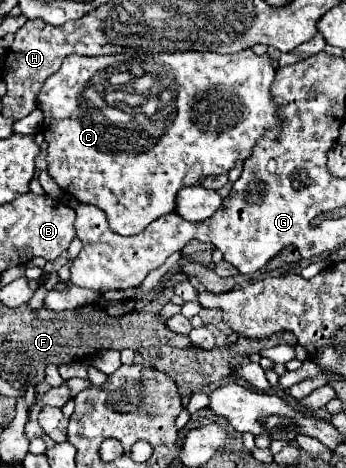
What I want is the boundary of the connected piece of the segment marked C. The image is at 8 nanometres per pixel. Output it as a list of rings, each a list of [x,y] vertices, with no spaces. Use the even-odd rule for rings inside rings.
[[[252,49],[240,51],[240,53],[232,53],[232,55],[220,55],[220,53],[196,53],[196,51],[188,51],[188,53],[152,53],[152,55],[138,55],[138,53],[122,53],[122,55],[104,55],[104,57],[80,57],[80,55],[70,55],[64,59],[62,67],[50,75],[36,101],[38,101],[38,109],[44,115],[44,123],[42,123],[42,131],[44,131],[44,139],[48,143],[48,153],[46,153],[46,161],[48,161],[48,175],[56,181],[56,185],[60,189],[64,189],[68,195],[72,195],[74,199],[78,199],[80,203],[88,203],[88,205],[96,205],[100,207],[106,217],[108,217],[108,225],[114,233],[118,235],[138,235],[140,231],[144,231],[148,227],[148,223],[152,223],[154,219],[172,213],[176,209],[176,195],[182,187],[192,187],[198,185],[202,177],[212,175],[212,173],[222,173],[222,171],[230,171],[230,167],[234,167],[234,163],[238,159],[248,159],[250,151],[254,147],[254,143],[264,135],[266,127],[278,125],[278,111],[270,99],[270,83],[274,81],[274,67],[270,63],[268,55],[256,55]]]

